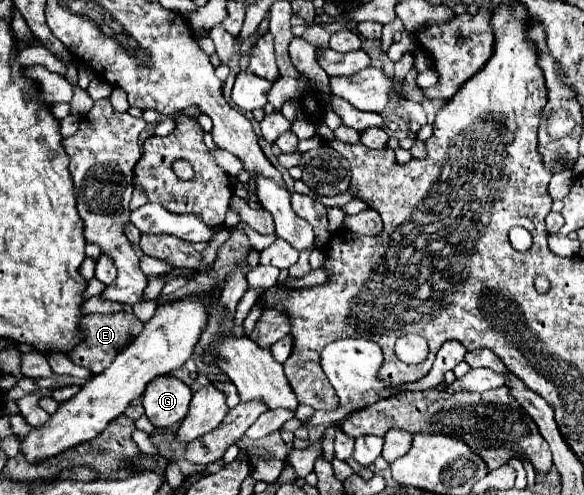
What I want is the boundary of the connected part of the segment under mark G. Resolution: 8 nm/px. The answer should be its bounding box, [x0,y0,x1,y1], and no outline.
[144,377,192,429]

